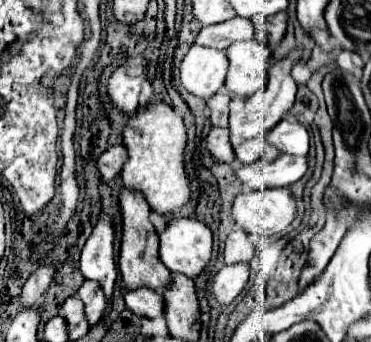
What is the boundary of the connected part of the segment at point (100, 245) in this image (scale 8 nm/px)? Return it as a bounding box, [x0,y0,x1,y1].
[79,213,117,301]

